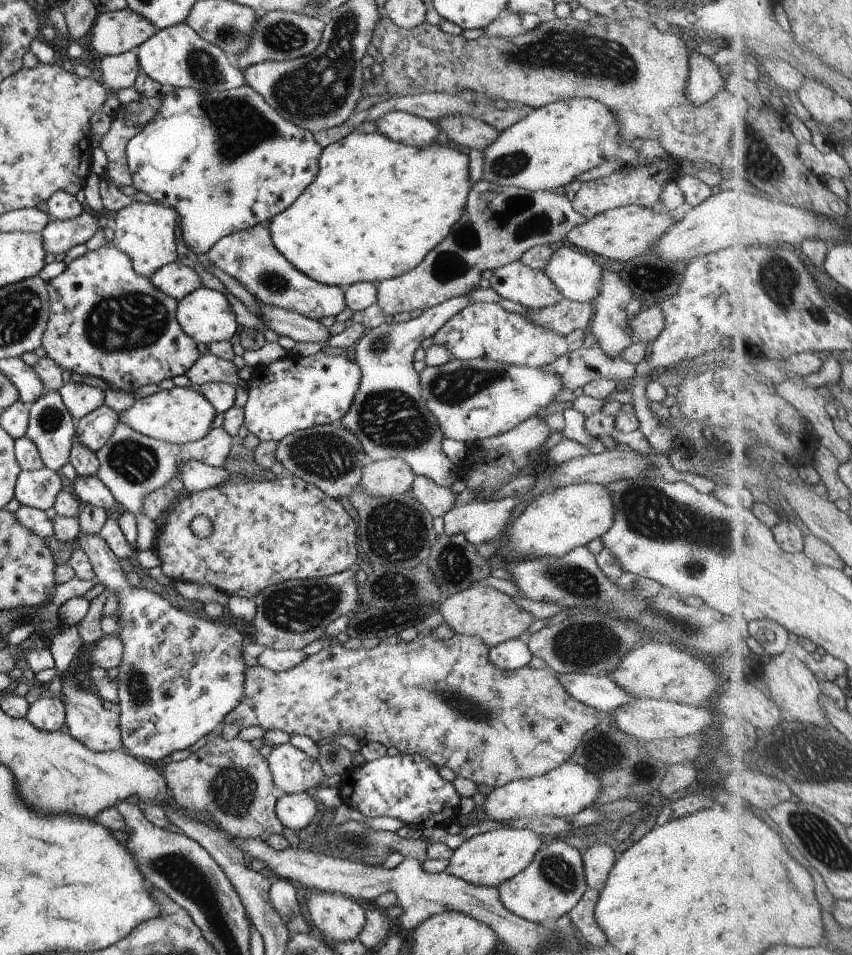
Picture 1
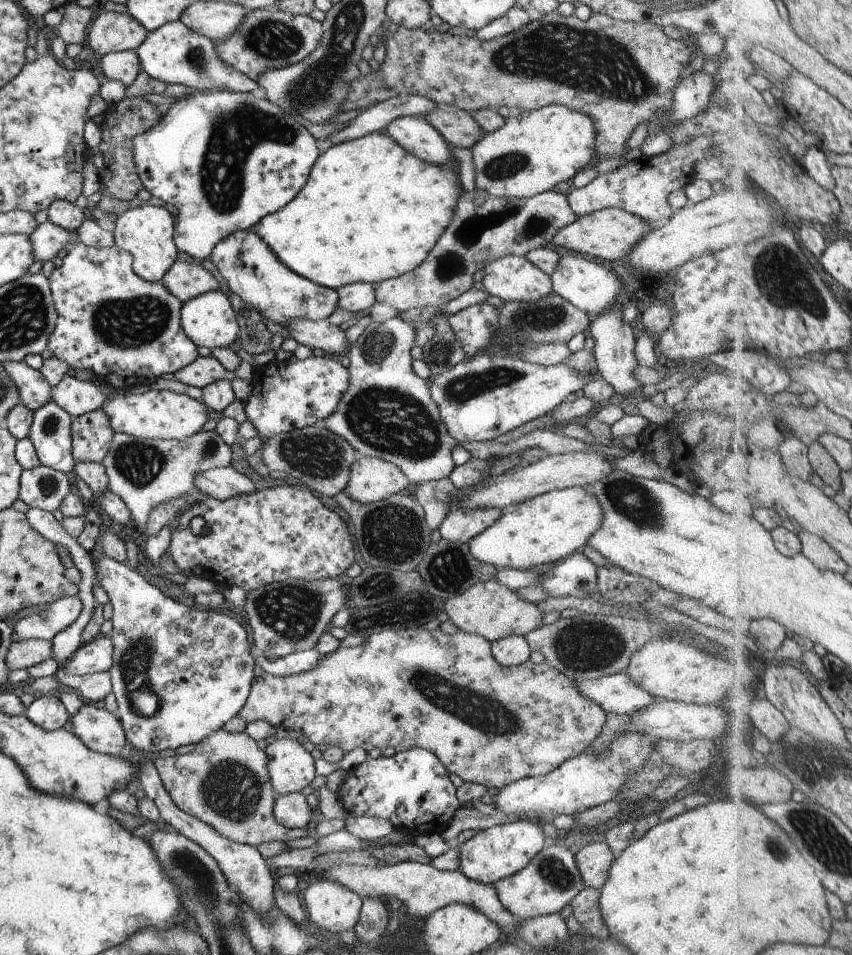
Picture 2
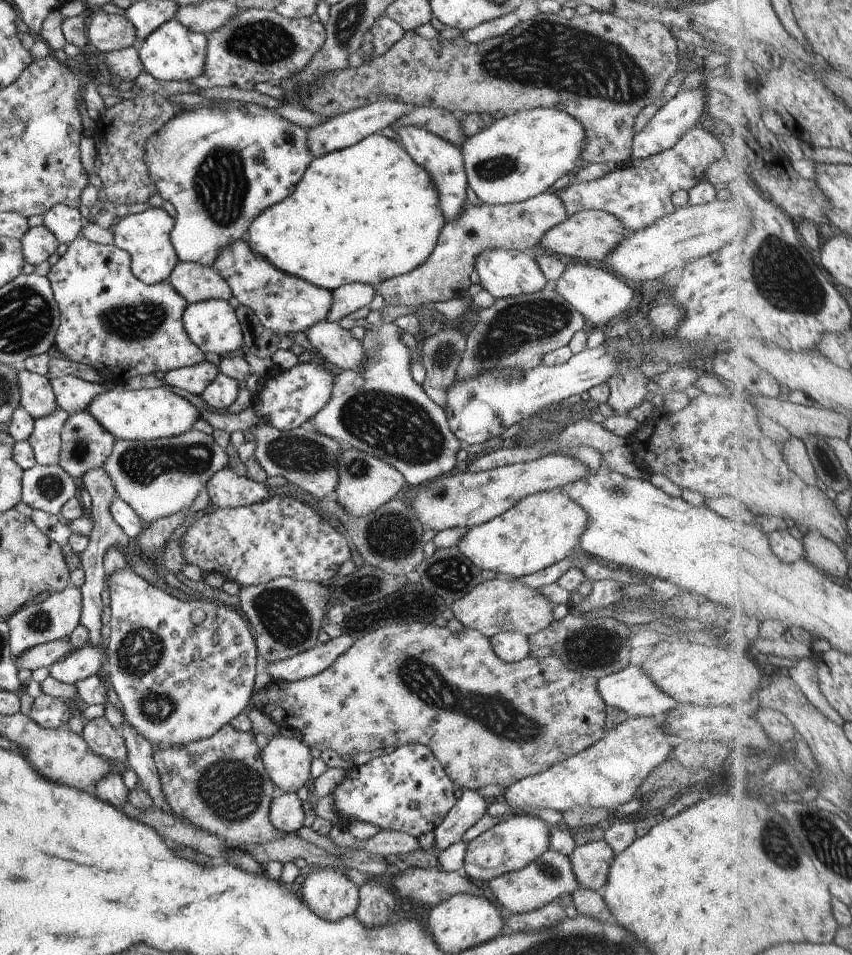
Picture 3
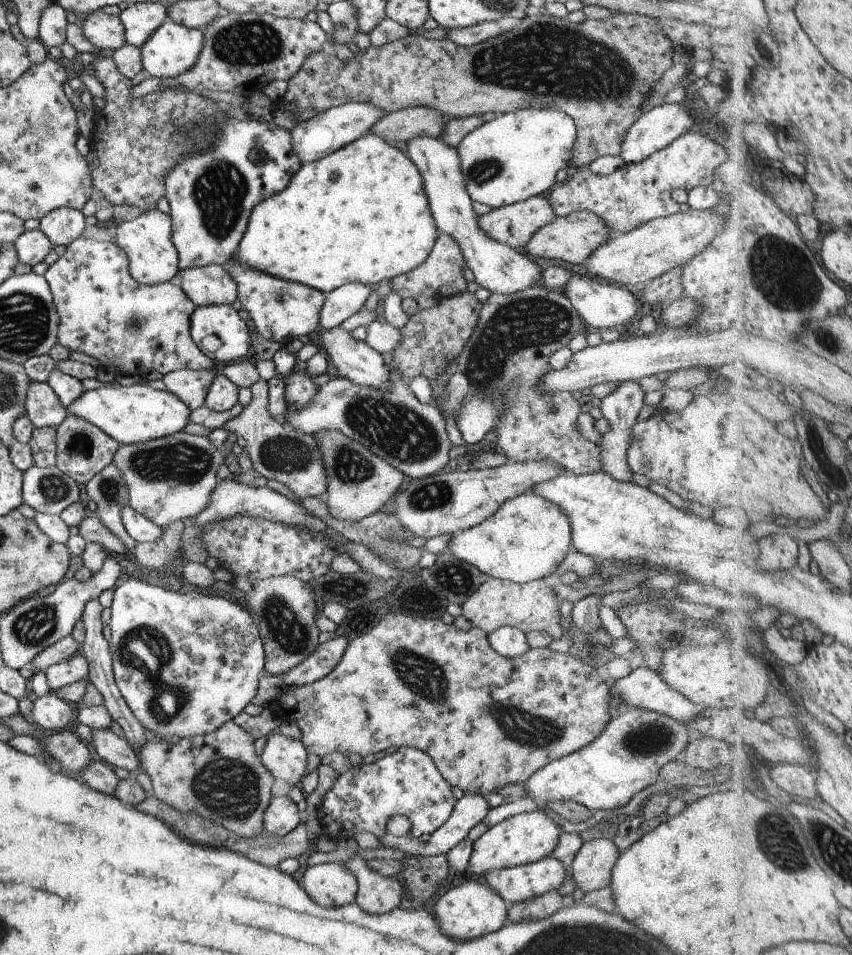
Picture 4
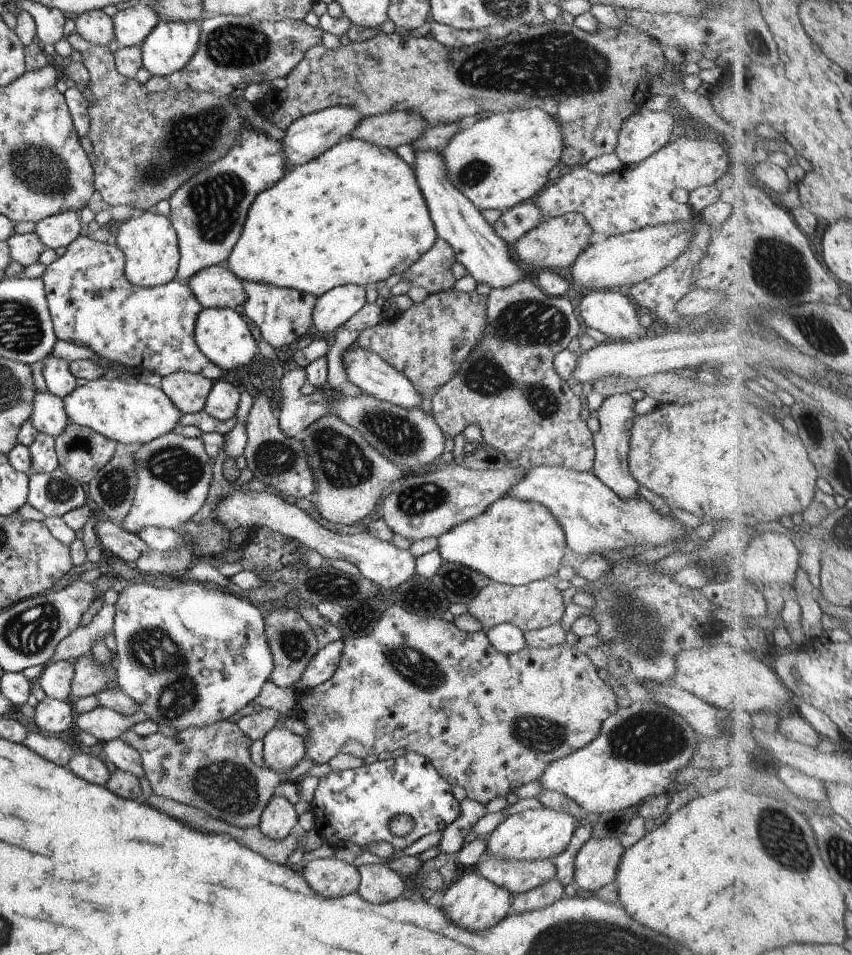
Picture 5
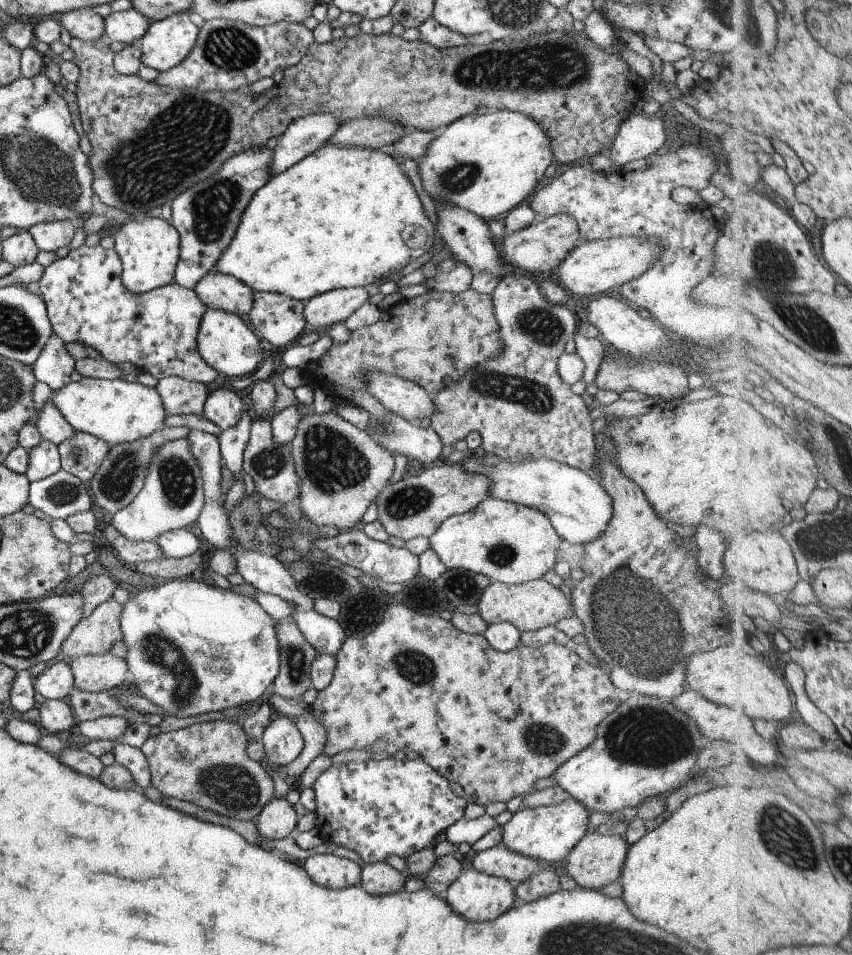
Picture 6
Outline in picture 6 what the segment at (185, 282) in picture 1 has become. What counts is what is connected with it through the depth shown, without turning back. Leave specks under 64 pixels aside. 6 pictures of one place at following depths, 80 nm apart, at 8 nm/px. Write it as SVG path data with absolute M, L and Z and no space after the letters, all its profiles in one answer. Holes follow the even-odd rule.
M213 270L205 273L192 289L207 309L245 314L252 302L252 289L244 282Z

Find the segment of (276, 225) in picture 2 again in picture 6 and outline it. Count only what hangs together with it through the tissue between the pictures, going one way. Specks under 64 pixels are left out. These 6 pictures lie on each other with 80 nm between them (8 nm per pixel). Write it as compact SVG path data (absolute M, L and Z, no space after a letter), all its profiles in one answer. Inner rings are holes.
M331 144L315 149L313 153L303 157L287 170L273 175L259 190L256 190L245 210L241 213L232 241L229 242L227 248L216 260L212 270L235 277L237 280L244 282L253 291L281 293L301 302L306 302L315 295L323 294L331 289L364 287L395 276L406 264L415 260L417 256L428 252L434 242L433 224L425 215L425 210L423 210L413 185L403 175L397 163L398 160L384 150L358 146L342 147Z

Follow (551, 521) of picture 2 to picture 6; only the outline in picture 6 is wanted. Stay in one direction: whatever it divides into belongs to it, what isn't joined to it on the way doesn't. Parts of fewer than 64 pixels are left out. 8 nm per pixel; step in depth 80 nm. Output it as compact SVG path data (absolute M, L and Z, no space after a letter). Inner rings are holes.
M491 496L462 515L446 518L428 539L428 548L447 569L462 568L510 585L541 579L553 569L561 541L540 510Z

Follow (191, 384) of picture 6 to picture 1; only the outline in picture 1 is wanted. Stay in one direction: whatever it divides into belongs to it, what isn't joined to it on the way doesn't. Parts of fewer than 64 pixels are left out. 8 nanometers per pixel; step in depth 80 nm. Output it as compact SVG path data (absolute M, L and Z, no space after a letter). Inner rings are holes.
M204 353L188 368L184 375L191 384L224 382L237 385L238 377L232 361L228 361L211 353Z

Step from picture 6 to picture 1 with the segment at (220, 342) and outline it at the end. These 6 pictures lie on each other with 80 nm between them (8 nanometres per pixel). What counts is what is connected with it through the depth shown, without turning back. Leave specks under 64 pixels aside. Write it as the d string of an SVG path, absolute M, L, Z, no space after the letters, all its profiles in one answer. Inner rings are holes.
M201 285L176 301L175 320L181 330L196 343L201 342L201 344L208 345L217 341L231 341L239 330L231 305L223 293L217 290Z

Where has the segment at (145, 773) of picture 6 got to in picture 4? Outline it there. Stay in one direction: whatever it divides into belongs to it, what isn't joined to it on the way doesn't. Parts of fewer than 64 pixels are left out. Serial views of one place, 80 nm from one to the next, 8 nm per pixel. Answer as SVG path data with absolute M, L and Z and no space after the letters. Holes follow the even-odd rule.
M91 729L90 735L89 747L95 758L107 766L125 768L133 775L139 771L139 761L123 737L119 738L110 729Z

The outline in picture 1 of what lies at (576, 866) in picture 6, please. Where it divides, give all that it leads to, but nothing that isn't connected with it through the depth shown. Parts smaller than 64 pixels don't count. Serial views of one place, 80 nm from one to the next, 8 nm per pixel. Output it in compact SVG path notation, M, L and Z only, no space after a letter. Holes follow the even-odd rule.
M591 845L582 856L582 869L586 886L600 891L603 888L609 869L616 858L609 845Z

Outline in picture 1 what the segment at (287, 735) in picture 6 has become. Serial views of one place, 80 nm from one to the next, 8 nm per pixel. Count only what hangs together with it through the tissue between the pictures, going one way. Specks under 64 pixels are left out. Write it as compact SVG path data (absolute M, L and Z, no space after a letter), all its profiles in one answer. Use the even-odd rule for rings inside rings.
M277 737L266 761L277 794L306 792L320 785L339 788L340 777L328 777L316 758L293 747L285 738Z

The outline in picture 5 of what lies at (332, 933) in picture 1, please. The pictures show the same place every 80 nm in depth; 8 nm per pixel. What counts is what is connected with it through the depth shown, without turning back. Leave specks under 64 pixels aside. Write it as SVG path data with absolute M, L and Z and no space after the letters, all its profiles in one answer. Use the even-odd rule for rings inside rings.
M331 857L310 860L301 864L299 868L303 868L301 876L305 878L305 884L311 886L311 890L315 894L321 894L323 898L339 898L339 896L351 894L351 892L357 890L357 884L359 884L360 878L354 865Z

